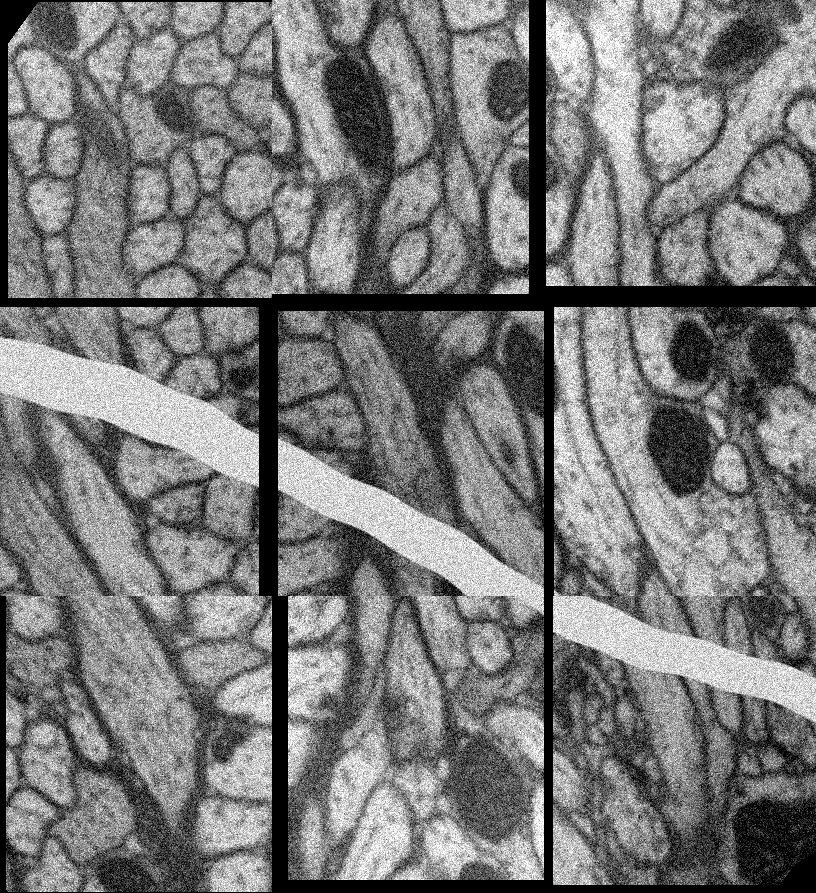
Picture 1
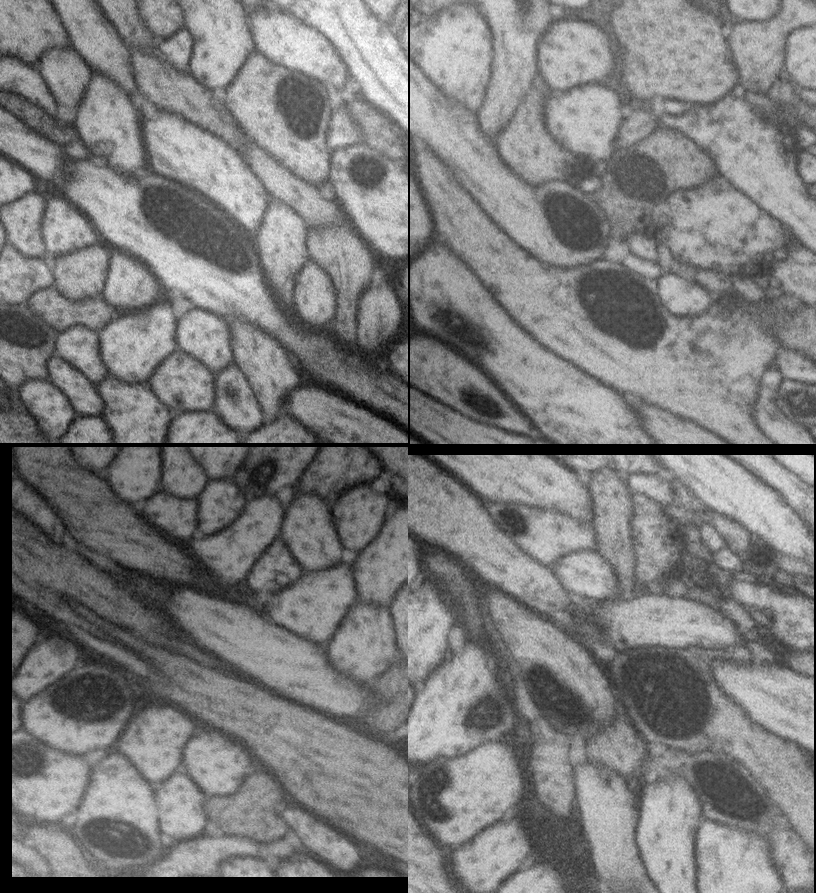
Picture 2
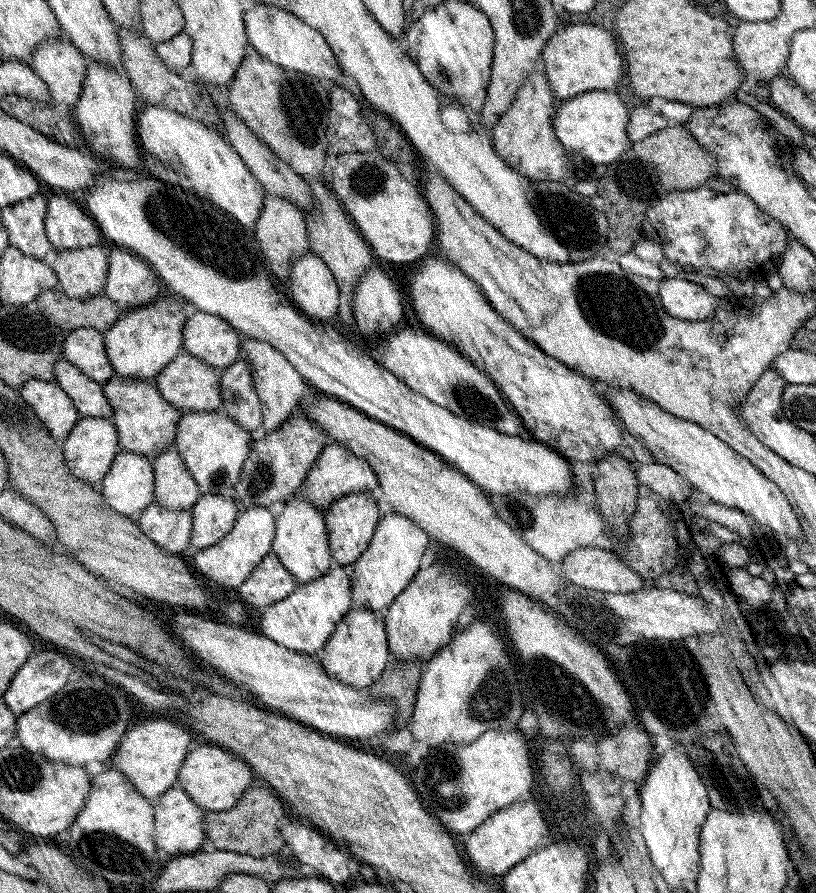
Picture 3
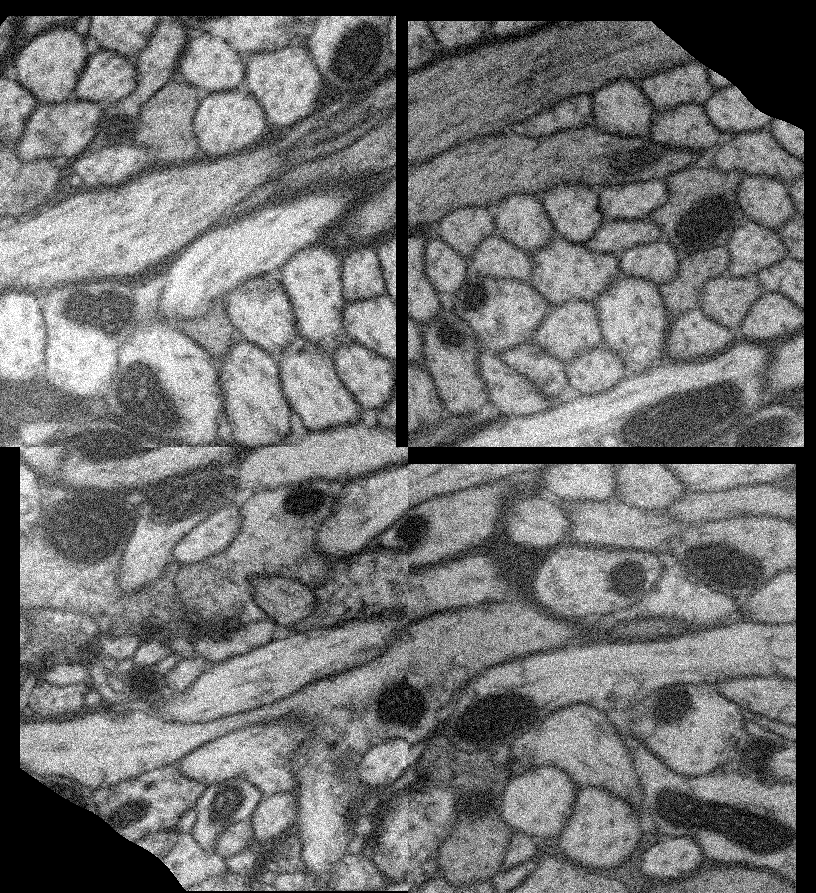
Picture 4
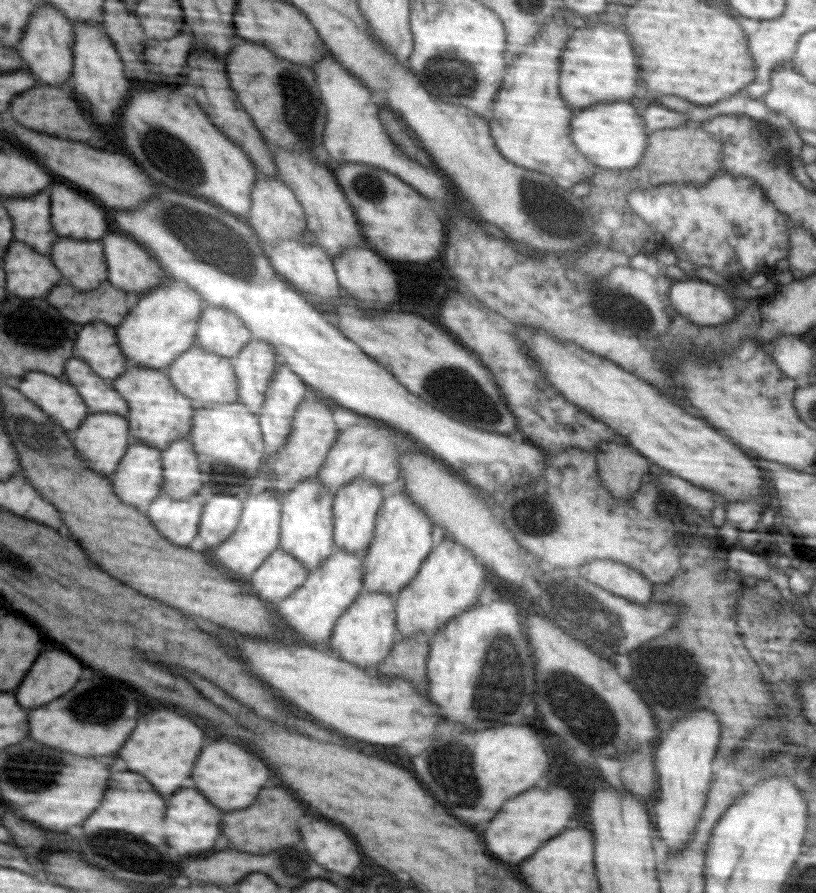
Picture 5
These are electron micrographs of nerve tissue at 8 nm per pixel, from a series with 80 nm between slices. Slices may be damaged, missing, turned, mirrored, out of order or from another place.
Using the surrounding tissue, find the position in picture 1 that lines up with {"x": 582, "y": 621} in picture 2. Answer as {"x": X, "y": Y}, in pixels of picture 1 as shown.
{"x": 461, "y": 687}

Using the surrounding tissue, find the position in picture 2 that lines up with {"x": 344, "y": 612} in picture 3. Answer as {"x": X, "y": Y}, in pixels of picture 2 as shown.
{"x": 355, "y": 596}

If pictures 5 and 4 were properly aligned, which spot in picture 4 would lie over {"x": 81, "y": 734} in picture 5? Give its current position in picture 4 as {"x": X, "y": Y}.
{"x": 343, "y": 29}

